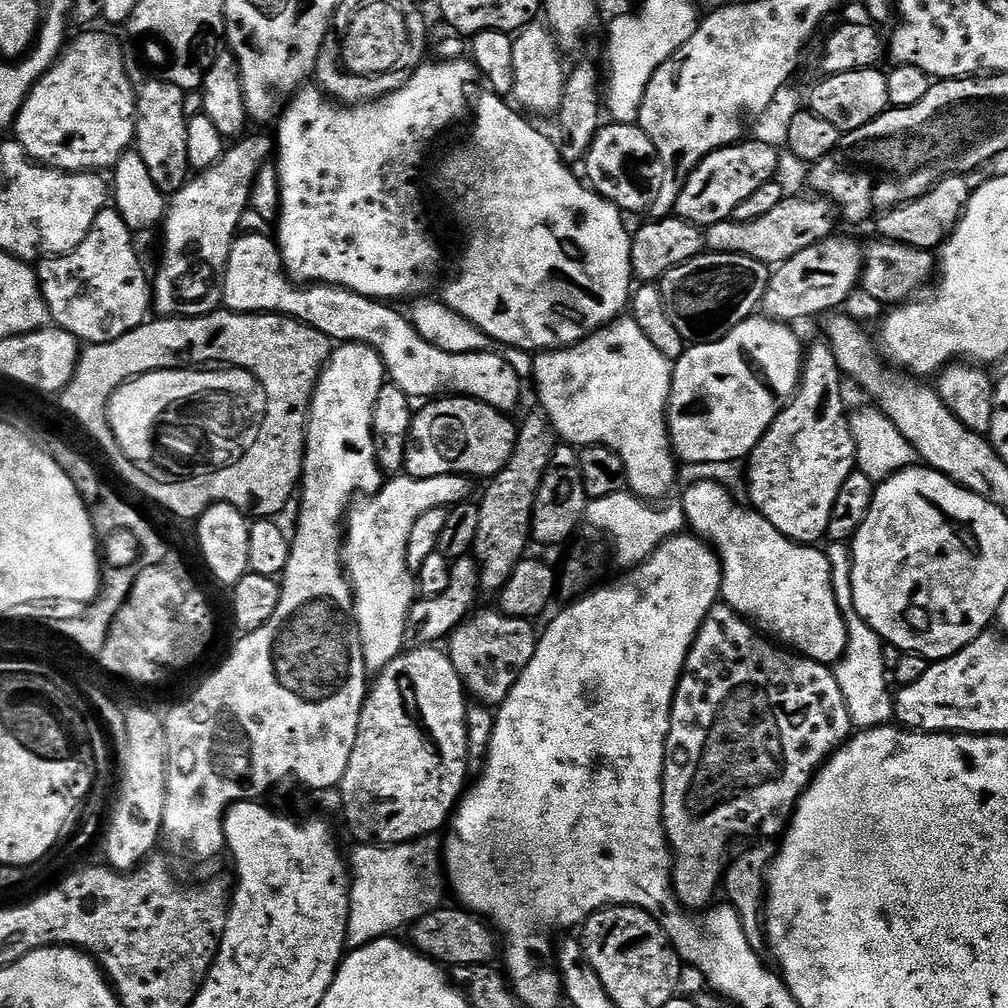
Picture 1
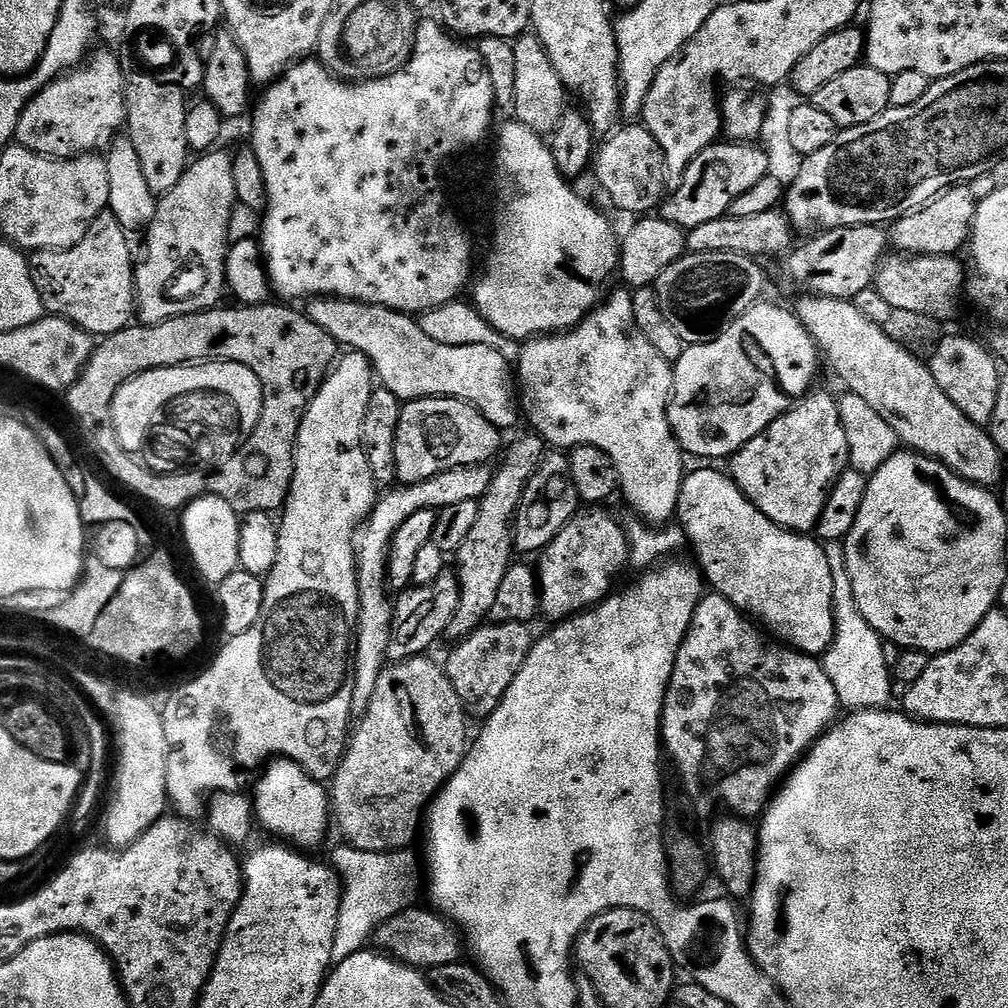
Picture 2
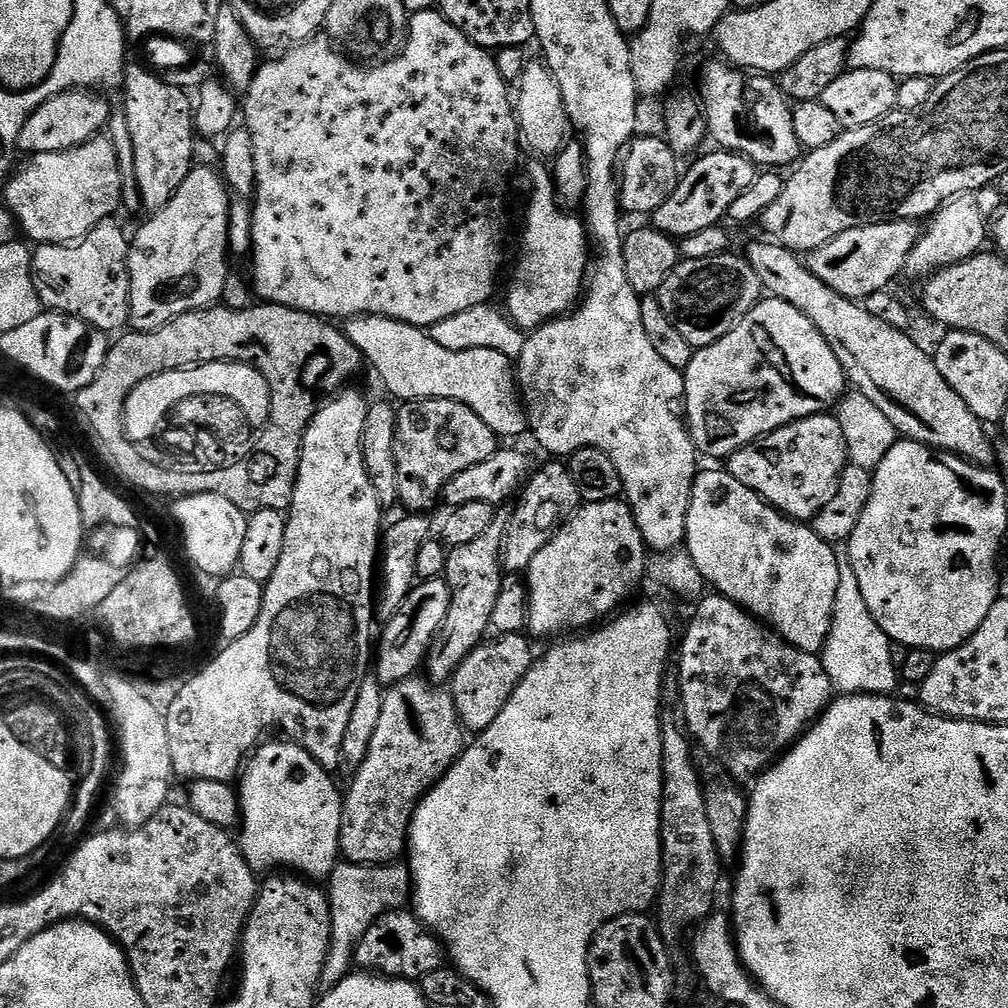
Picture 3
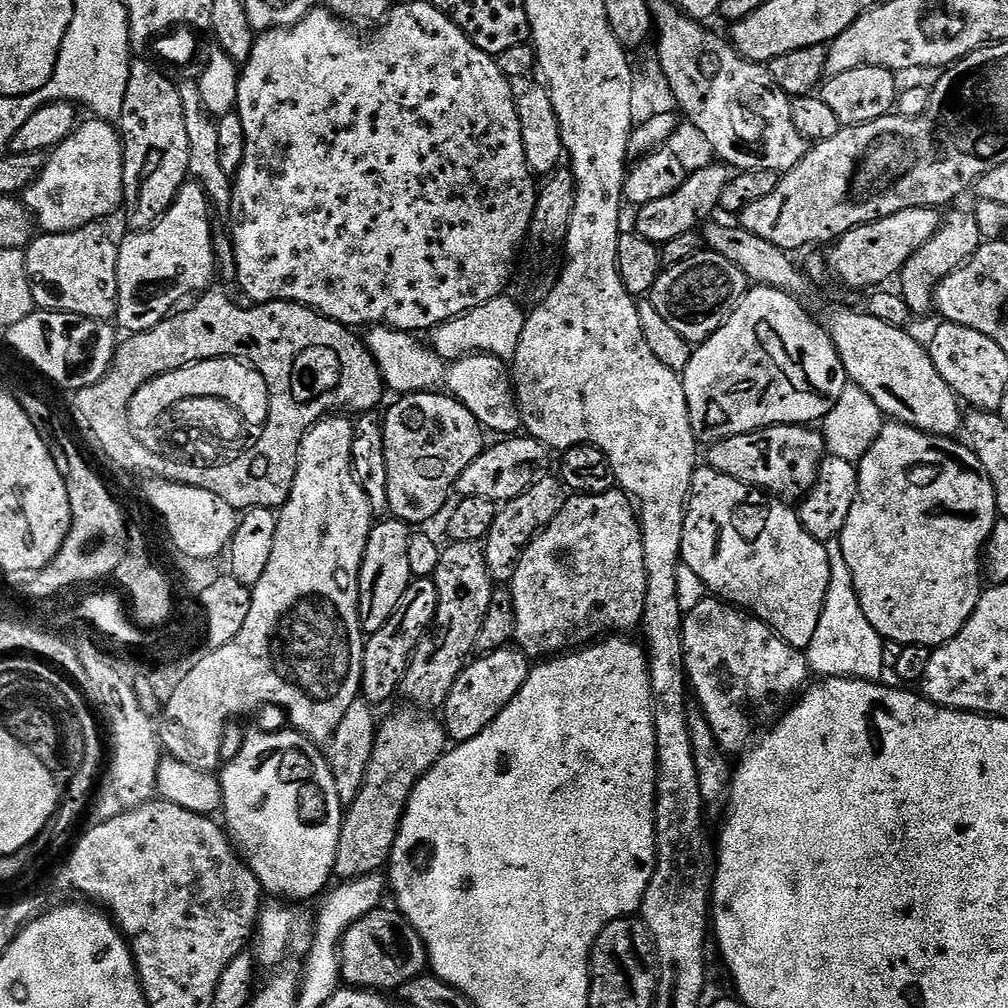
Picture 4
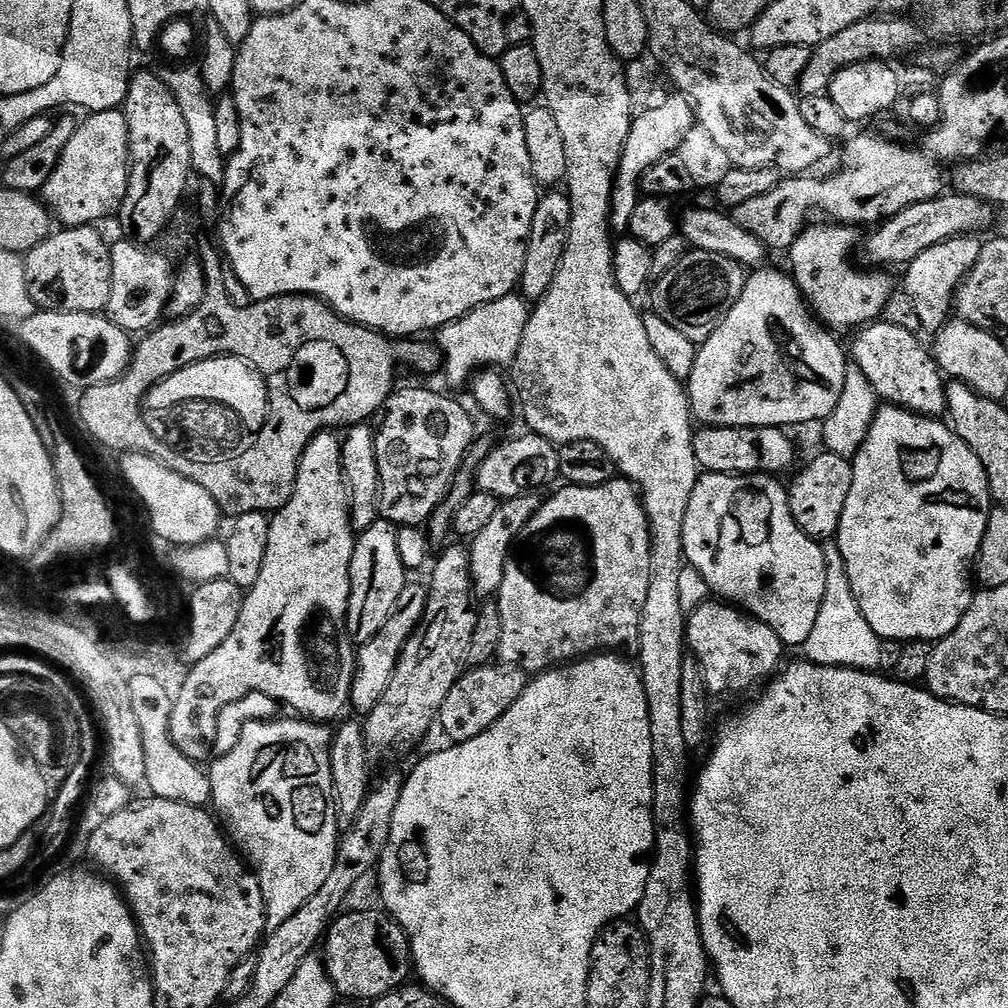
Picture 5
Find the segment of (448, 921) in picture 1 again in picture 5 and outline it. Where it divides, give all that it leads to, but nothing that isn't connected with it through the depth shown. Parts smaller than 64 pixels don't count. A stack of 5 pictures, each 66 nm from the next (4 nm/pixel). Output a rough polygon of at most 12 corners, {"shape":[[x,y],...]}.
{"shape":[[387,912],[336,917],[322,959],[337,997],[371,1002],[413,975]]}

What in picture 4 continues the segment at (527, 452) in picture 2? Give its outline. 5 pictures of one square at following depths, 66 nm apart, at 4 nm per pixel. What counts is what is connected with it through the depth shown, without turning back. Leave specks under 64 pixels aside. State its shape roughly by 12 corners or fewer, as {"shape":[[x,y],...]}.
{"shape":[[481,541],[449,543],[405,701],[443,709],[494,587]]}

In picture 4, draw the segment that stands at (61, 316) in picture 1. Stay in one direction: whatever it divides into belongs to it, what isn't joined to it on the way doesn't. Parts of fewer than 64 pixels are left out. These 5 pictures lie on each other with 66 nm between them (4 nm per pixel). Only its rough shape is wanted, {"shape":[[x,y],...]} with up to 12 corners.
{"shape":[[99,223],[24,252],[32,303],[111,321],[118,244]]}

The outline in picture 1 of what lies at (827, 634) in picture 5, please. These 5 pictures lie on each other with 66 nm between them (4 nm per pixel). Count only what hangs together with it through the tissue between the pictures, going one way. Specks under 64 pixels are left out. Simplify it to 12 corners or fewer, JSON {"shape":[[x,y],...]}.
{"shape":[[830,559],[848,641],[834,665],[853,729],[896,714],[880,635],[856,612],[851,559]]}

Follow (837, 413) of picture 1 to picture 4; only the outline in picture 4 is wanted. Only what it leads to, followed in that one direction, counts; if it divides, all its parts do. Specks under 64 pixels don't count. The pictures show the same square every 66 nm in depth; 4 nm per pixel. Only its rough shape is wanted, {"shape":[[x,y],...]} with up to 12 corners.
{"shape":[[775,424],[719,440],[707,467],[785,502],[826,455],[815,427]]}

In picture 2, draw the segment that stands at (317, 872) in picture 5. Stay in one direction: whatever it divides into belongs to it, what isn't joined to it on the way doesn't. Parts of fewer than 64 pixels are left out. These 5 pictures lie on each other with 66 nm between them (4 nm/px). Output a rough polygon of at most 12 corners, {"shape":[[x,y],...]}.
{"shape":[[293,760],[263,769],[254,816],[312,850],[330,828],[330,792]]}

